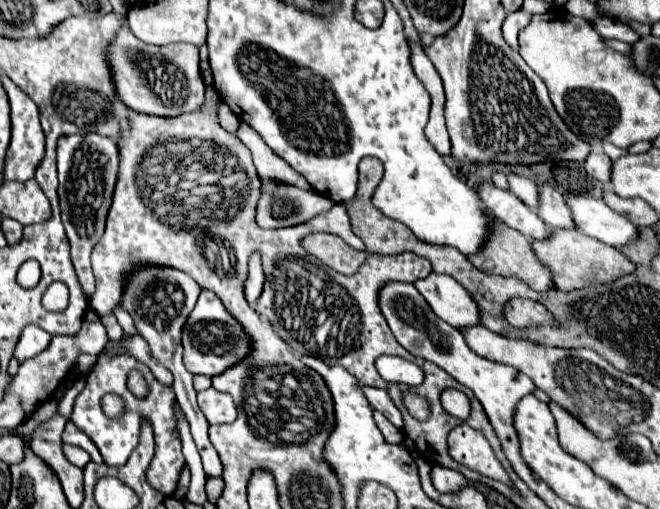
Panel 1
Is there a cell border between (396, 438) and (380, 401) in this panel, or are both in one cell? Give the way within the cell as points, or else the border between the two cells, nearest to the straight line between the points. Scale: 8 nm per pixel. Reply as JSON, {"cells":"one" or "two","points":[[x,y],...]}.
{"cells":"two","points":[[374,410],[378,410],[379,412],[381,412],[381,414],[384,414],[397,428],[400,428],[402,431],[404,431]]}

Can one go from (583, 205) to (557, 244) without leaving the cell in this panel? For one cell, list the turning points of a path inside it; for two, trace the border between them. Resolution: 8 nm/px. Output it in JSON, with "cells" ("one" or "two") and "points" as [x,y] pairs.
{"cells":"two","points":[[576,229],[583,232],[583,234],[588,234],[591,238],[599,240],[603,244],[607,244],[607,246],[620,249]]}

